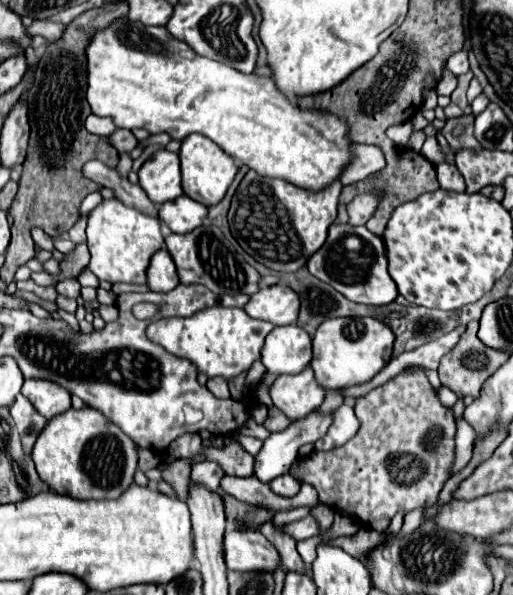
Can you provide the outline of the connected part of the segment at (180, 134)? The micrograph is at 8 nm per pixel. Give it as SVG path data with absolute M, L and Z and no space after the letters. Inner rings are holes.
M120 17L116 21L112 21L112 25L108 25L106 29L96 31L96 35L90 39L88 47L86 47L86 61L88 61L88 103L92 107L92 113L98 117L110 117L114 121L116 127L124 127L124 129L138 129L144 127L150 133L168 133L172 139L186 139L192 133L200 133L200 135L208 135L216 145L220 145L228 155L232 155L236 161L240 161L240 168L243 165L254 169L260 175L268 175L268 177L280 177L286 179L298 187L304 189L312 189L318 191L322 187L326 187L332 179L338 179L342 167L350 161L350 141L346 137L346 127L338 117L332 117L328 113L312 113L312 111L300 111L298 107L292 107L292 103L276 89L274 79L272 77L258 77L254 73L246 75L240 73L228 65L216 63L212 59L200 57L196 55L188 45L184 45L182 41L178 41L176 37L172 37L166 27L152 27L152 25L144 25L140 21L130 21L128 17Z

